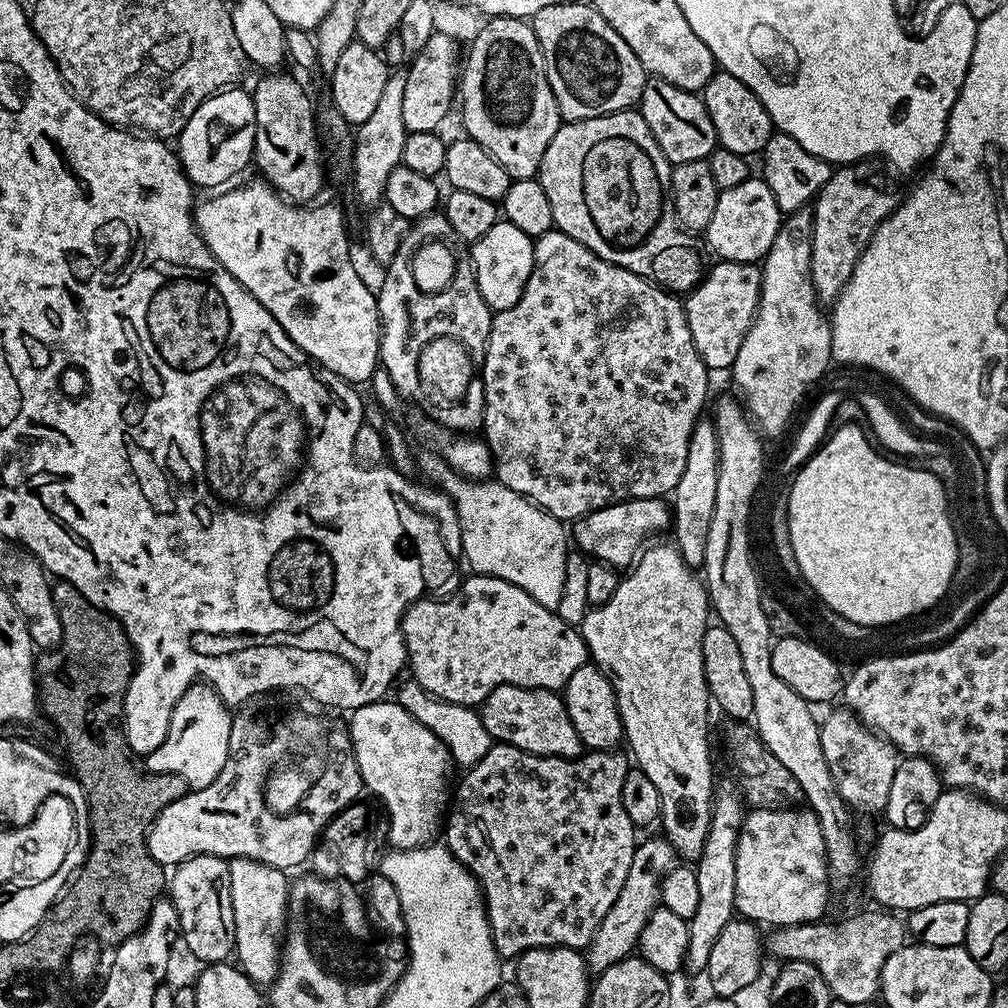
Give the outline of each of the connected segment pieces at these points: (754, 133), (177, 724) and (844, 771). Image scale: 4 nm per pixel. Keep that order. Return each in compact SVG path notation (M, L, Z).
M728 70L716 71L702 93L706 110L714 122L719 147L745 158L751 157L751 152L763 153L766 142L774 131L773 117L772 120L768 117L763 102L739 80L741 77L735 71L724 71Z
M197 682L174 706L168 720L168 737L146 758L150 772L169 772L180 776L190 786L209 784L228 761L228 743L233 713L223 700L212 691L212 685Z
M847 707L823 717L820 724L822 754L826 754L826 766L834 774L836 789L848 807L860 812L883 813L886 798L890 798L890 785L894 782L894 770L898 763L898 750L883 736L867 728L860 717Z

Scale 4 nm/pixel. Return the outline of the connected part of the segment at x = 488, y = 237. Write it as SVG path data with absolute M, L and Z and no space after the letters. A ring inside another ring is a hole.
M500 218L494 226L490 226L490 230L486 230L486 234L482 234L482 238L471 241L470 248L472 268L476 272L476 282L482 298L493 313L510 310L510 306L522 298L522 290L526 290L526 282L532 273L536 249L533 237L522 234L518 226Z

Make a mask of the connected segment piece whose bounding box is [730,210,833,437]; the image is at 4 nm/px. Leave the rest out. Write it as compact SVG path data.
M801 210L799 212L793 212L783 217L778 234L774 238L774 242L770 246L770 250L762 261L762 267L760 269L760 301L756 307L756 316L752 319L752 325L750 330L746 334L746 338L742 342L742 350L738 350L738 358L734 358L732 367L730 369L730 375L732 380L736 383L736 388L739 399L742 401L743 407L746 409L747 415L750 417L753 425L765 437L776 436L788 423L792 420L792 415L796 412L796 407L800 404L800 399L804 396L804 391L811 386L815 380L820 380L824 376L824 371L827 370L828 364L833 363L832 359L832 326L827 315L824 316L820 313L820 307L822 307L821 301L818 299L814 286L812 285L812 275L810 274L810 254L812 253L812 218L813 213L808 210Z

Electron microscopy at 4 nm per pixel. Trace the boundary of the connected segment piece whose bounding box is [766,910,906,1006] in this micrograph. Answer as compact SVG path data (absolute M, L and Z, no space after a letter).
M875 911L848 916L837 924L813 922L777 927L766 936L767 955L780 962L810 962L818 966L818 970L822 970L822 978L826 978L826 986L830 986L835 999L850 1006L868 1004L872 999L877 999L880 975L882 966L886 966L886 958L890 958L894 950L903 948L906 943L905 921L891 911Z

